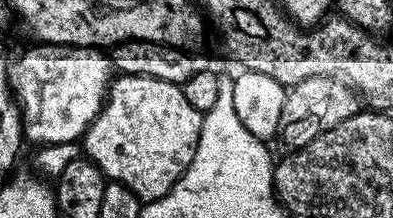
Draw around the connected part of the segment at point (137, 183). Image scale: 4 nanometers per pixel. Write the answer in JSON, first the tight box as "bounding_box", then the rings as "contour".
{"bounding_box":[80,75,203,202],"contour":[[[119,75],[111,83],[100,114],[88,126],[80,144],[86,147],[85,159],[94,163],[107,181],[123,184],[143,202],[159,200],[172,190],[174,183],[188,170],[196,154],[202,117],[203,113],[198,112],[196,106],[191,106],[188,98],[184,98],[179,85],[160,82],[160,78]]]}

